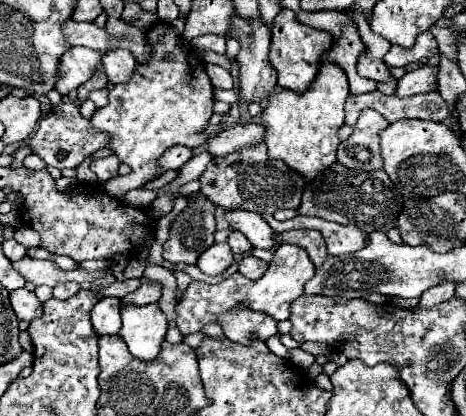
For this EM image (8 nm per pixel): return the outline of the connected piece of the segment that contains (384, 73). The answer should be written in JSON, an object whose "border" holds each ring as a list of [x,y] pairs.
{"border":[[[365,48],[361,52],[359,62],[357,62],[357,72],[359,72],[359,76],[371,78],[375,82],[391,82],[393,80],[389,66],[383,60],[373,60],[369,56],[369,48]]]}

